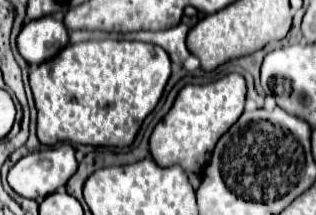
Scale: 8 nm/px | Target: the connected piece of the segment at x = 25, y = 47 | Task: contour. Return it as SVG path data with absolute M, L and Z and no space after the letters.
M52 16L28 22L18 40L18 52L28 64L42 64L54 58L68 44L68 30Z

